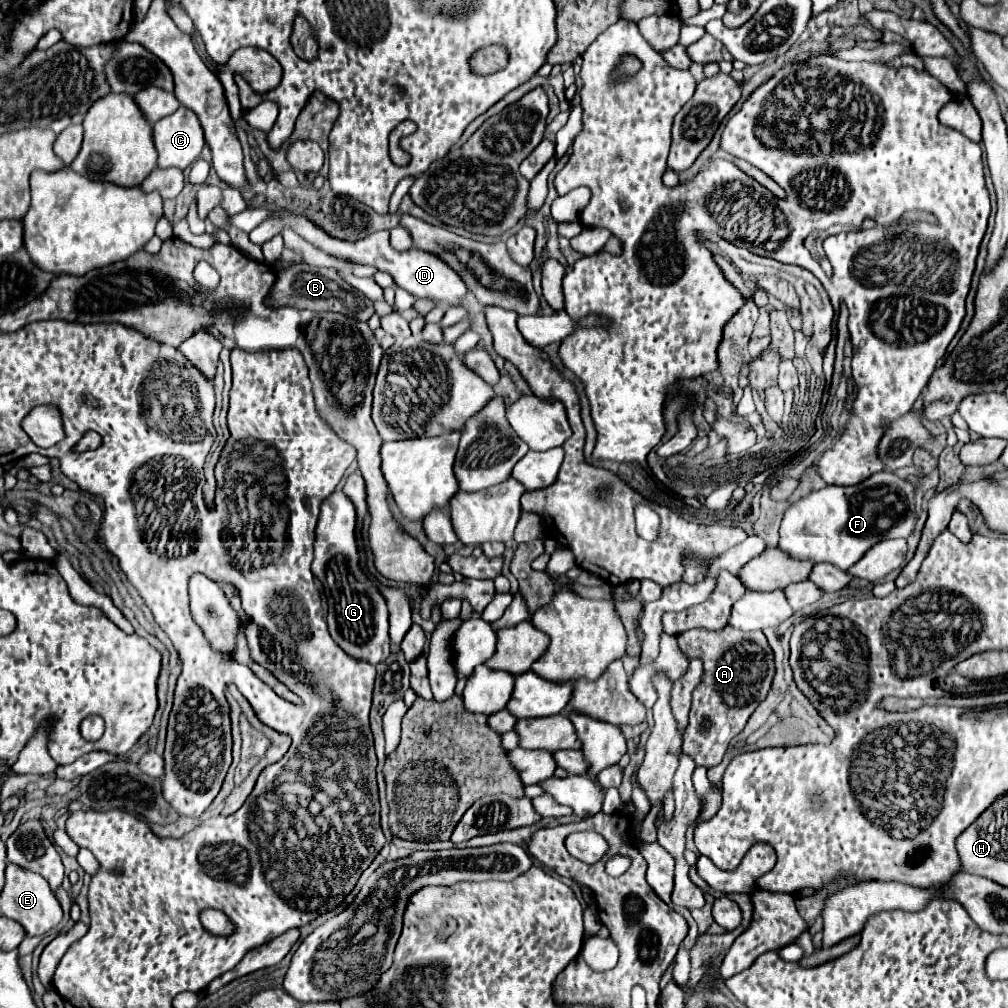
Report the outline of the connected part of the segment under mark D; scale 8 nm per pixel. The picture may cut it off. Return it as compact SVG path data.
M278 209L260 227L256 227L254 231L250 231L250 241L256 243L256 245L264 245L266 241L270 241L270 239L278 235L284 225L288 225L290 229L294 229L300 237L304 237L314 247L318 247L318 249L322 249L322 251L326 251L326 253L330 253L334 257L344 257L344 259L350 259L354 263L372 265L376 269L380 269L380 271L390 273L394 277L396 285L400 285L402 289L406 289L414 297L420 297L420 299L426 297L426 299L432 299L432 301L442 303L442 305L458 305L460 299L466 295L466 285L460 279L460 275L452 267L448 267L444 261L440 261L440 257L428 255L428 253L424 253L422 249L416 249L416 247L412 247L408 251L396 251L396 249L392 249L388 231L376 231L370 237L366 237L362 241L356 241L356 243L338 241L334 237L328 237L328 233L324 233L322 229L318 229L306 217L300 217L300 215L294 215L290 211Z

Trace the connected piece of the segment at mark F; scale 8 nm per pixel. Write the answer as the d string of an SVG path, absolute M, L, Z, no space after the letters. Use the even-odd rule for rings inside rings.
M878 471L854 487L828 485L788 507L780 525L778 547L796 559L828 561L846 571L878 541L912 535L918 521L914 493L916 485L892 471Z

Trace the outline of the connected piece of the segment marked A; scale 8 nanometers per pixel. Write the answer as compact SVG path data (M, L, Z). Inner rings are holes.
M726 625L720 631L688 629L688 631L678 635L678 645L688 659L702 659L704 661L704 679L696 687L696 691L692 693L690 723L684 731L684 753L688 753L696 761L696 765L714 767L722 761L732 737L736 737L744 729L748 717L766 699L766 695L772 687L774 673L776 673L774 653L772 653L772 649L770 649L762 631L748 631L746 633L746 631L740 631L740 629L732 629L732 625ZM704 721L710 721L710 727L704 727Z

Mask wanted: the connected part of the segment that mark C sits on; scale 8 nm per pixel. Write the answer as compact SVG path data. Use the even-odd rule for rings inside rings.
M180 107L154 125L154 145L160 167L190 167L204 147L202 125L194 111Z

